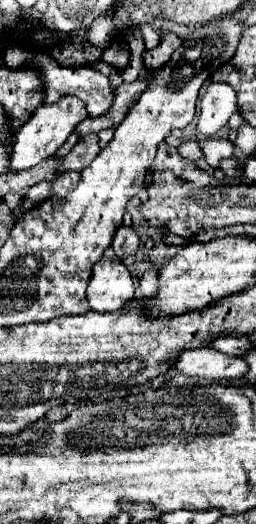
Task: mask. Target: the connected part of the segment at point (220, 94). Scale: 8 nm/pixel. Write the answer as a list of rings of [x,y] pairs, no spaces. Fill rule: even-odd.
[[[211,83],[201,99],[201,113],[197,121],[197,131],[205,137],[215,135],[227,125],[229,117],[237,111],[237,95],[231,85]]]

